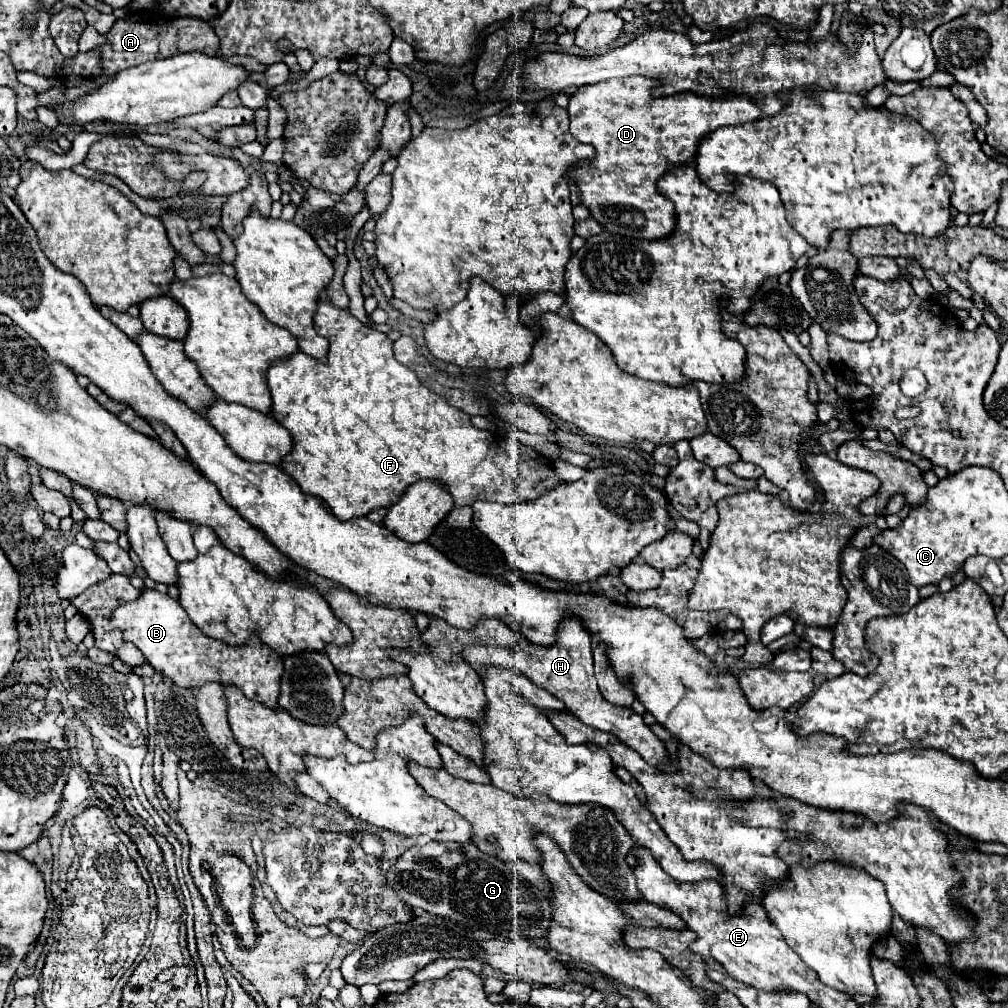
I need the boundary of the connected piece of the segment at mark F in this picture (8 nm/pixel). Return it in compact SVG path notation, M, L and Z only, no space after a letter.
M319 300L317 302L317 312L313 316L313 324L315 324L315 330L319 336L327 338L329 340L329 354L327 354L327 362L321 364L317 360L311 360L311 356L305 356L303 352L295 352L293 356L285 358L285 360L275 360L269 370L267 370L267 386L271 390L271 398L273 398L273 404L271 404L271 416L291 432L291 438L293 438L293 448L289 454L283 456L281 460L281 468L293 478L297 480L297 484L301 486L301 490L305 494L313 494L313 496L319 496L327 502L327 506L331 508L331 512L339 518L339 520L351 520L351 518L357 518L361 514L367 514L371 510L377 510L377 508L387 508L391 506L399 494L413 482L419 482L419 480L439 480L443 482L451 496L455 498L455 506L471 506L475 500L491 500L491 502L499 502L499 504L513 504L513 502L519 502L519 500L533 500L537 498L539 494L543 494L545 490L551 490L553 486L561 484L563 480L559 480L551 468L551 464L547 464L545 458L538 458L540 454L533 448L525 448L521 446L517 440L511 440L511 446L507 442L503 442L501 438L501 450L499 450L499 442L495 442L495 434L489 432L489 430L479 430L475 426L471 426L471 420L469 420L469 414L465 414L463 410L455 408L449 404L447 398L431 392L425 384L421 384L421 380L417 378L417 374L399 364L393 356L393 342L389 340L387 334L379 332L379 330L373 330L369 326L365 326L363 322L359 322L349 310L343 310L343 308L337 308L335 304L327 302L327 300Z

